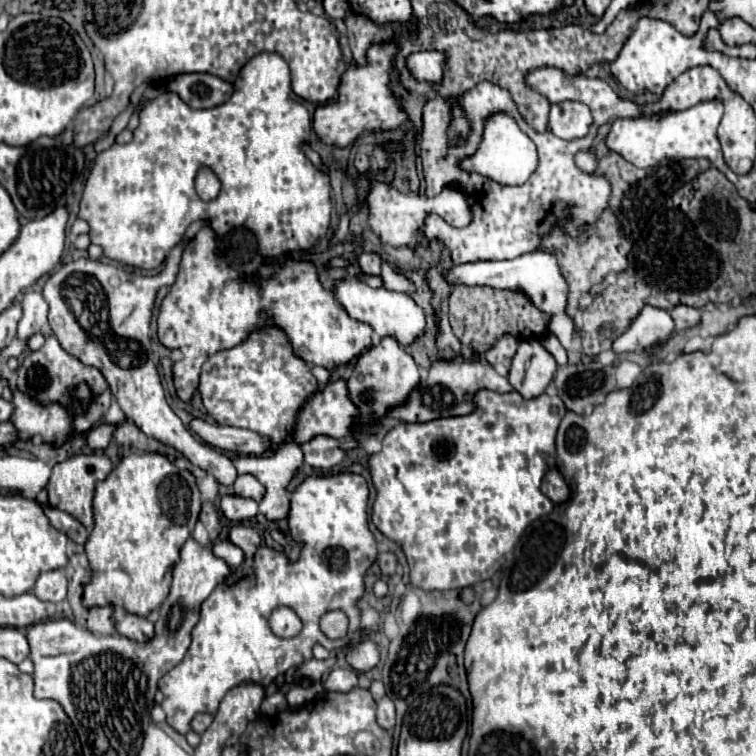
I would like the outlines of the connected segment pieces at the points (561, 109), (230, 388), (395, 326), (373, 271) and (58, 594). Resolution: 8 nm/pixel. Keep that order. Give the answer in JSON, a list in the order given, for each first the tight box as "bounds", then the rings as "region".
[{"bounds":[550,101,592,141],"region":[[[562,101],[550,105],[550,131],[566,141],[580,139],[592,125],[590,109],[578,101]]]},{"bounds":[198,325,318,449],"region":[[[264,325],[252,331],[240,345],[208,357],[198,383],[202,403],[218,425],[256,431],[268,437],[274,449],[290,439],[300,407],[316,389],[318,381],[310,365],[294,355],[290,339],[276,325]]]},{"bounds":[332,277,426,347],"region":[[[354,277],[340,279],[334,285],[332,293],[350,317],[354,317],[356,321],[368,323],[380,337],[394,337],[404,347],[408,347],[424,331],[424,325],[426,325],[424,311],[406,293],[388,291],[384,287],[372,289],[368,283],[364,283],[360,279],[354,279]]]},{"bounds":[358,253,382,275],"region":[[[360,253],[358,255],[360,271],[366,275],[380,275],[380,263],[382,263],[382,259],[374,253]]]},{"bounds":[32,569,68,603],"region":[[[62,569],[46,571],[38,577],[32,593],[48,603],[60,603],[66,599],[66,589],[68,589],[68,579]]]}]

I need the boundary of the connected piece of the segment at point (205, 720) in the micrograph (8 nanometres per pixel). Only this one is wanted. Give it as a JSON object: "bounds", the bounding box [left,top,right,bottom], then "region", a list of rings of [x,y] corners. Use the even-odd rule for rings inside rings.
{"bounds":[190,713,212,733],"region":[[[198,713],[194,719],[192,719],[192,723],[190,723],[190,727],[192,727],[192,731],[196,731],[196,733],[204,733],[206,729],[208,729],[208,725],[212,723],[212,715],[208,715],[208,713]]]}

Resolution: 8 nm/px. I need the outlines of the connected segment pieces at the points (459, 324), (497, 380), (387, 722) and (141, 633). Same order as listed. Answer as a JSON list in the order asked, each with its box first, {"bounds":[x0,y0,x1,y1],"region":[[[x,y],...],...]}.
[{"bounds":[450,285,548,353],"region":[[[456,285],[450,295],[450,325],[454,335],[464,343],[474,347],[476,353],[486,353],[500,337],[512,335],[518,341],[526,341],[532,337],[546,335],[548,315],[540,313],[522,293],[512,291],[500,291],[492,287],[468,287],[468,285]]]},{"bounds":[388,361,512,423],"region":[[[436,361],[430,367],[428,379],[420,383],[408,401],[404,409],[392,409],[388,417],[396,417],[406,423],[426,423],[442,417],[460,417],[460,415],[470,415],[474,407],[474,397],[482,389],[494,389],[494,391],[510,391],[512,385],[508,379],[500,377],[488,363],[480,361],[462,361],[462,363],[452,363],[452,361]]]},{"bounds":[376,697,394,731],"region":[[[384,697],[380,703],[378,703],[378,711],[376,711],[376,719],[378,719],[378,725],[386,731],[392,731],[394,729],[394,703]]]},{"bounds":[112,613,154,641],"region":[[[124,613],[120,621],[112,617],[112,623],[120,635],[130,637],[134,641],[148,641],[148,637],[152,637],[154,633],[154,625],[146,617],[140,617],[134,613]]]}]

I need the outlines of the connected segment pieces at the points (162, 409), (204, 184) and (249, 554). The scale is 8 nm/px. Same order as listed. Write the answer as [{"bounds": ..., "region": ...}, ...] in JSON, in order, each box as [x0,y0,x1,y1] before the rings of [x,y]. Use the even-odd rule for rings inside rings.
[{"bounds":[42,243,238,485],"region":[[[178,243],[164,265],[166,269],[154,277],[132,275],[120,267],[92,259],[70,261],[50,275],[42,293],[50,305],[50,327],[62,349],[80,363],[102,371],[126,419],[138,425],[146,435],[180,451],[200,469],[212,473],[220,485],[232,485],[238,477],[232,459],[226,453],[200,443],[166,403],[150,341],[150,321],[158,289],[176,279],[182,249],[184,243]]]},{"bounds":[196,169,220,201],"region":[[[200,169],[198,177],[196,177],[196,191],[204,201],[214,199],[218,195],[218,191],[220,191],[218,177],[210,169]]]},{"bounds":[228,525,262,561],"region":[[[234,525],[228,535],[230,535],[230,541],[244,551],[244,555],[246,555],[248,561],[254,557],[256,549],[262,543],[260,535],[252,527],[246,527],[246,525]]]}]

